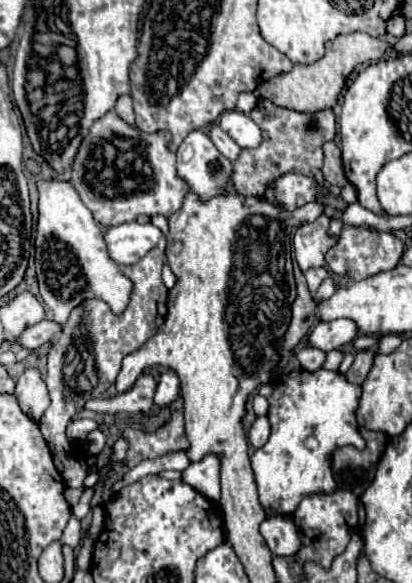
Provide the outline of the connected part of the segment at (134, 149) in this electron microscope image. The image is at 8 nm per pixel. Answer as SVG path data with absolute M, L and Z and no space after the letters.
M113 111L93 123L73 161L71 183L97 223L113 227L135 221L139 215L171 217L181 209L189 185L177 175L175 153L171 153L167 145L169 133L143 133L129 127Z

